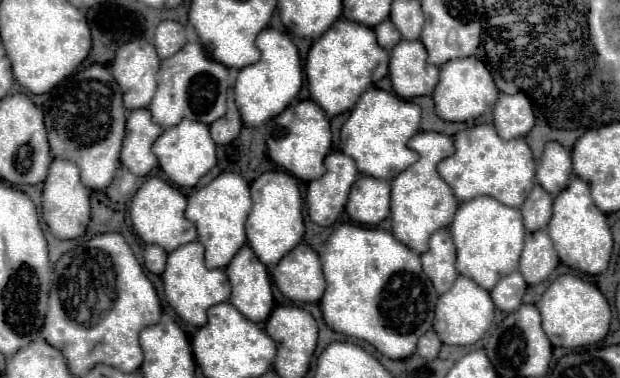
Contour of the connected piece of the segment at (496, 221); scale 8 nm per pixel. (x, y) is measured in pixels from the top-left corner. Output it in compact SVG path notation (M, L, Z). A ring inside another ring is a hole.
M478 196L474 200L462 202L450 224L450 234L458 252L458 272L466 278L472 278L482 288L490 290L502 276L518 270L518 260L526 234L518 208L504 206L492 196Z

